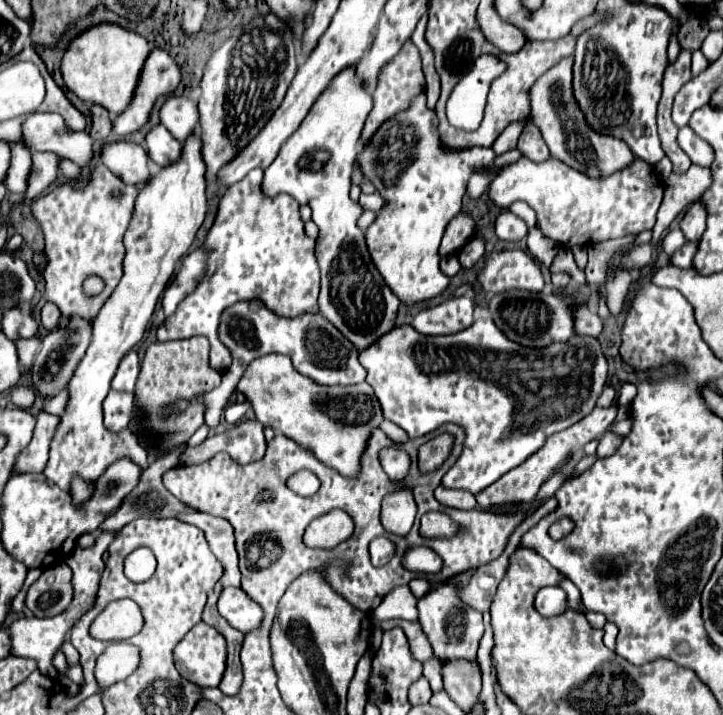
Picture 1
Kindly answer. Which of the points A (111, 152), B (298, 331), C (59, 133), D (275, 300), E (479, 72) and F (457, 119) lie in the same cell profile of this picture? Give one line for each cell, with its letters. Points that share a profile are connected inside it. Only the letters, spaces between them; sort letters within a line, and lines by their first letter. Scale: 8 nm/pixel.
A
B
C
D
E F

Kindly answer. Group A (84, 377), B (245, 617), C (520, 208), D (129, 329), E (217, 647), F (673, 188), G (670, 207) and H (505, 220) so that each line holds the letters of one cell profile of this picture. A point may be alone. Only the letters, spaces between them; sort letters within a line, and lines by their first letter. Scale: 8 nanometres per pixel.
A D
B
C
E
F G
H

